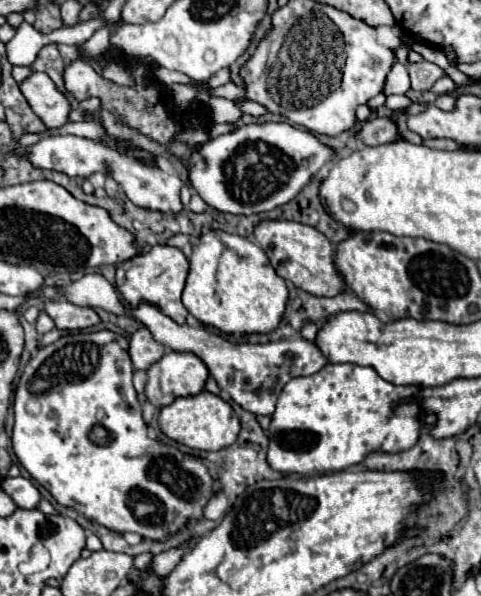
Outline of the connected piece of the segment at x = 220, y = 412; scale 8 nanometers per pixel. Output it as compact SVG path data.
M201 391L195 397L179 397L171 405L161 409L159 415L159 429L173 441L183 443L191 449L203 449L203 451L219 451L223 447L229 447L235 443L235 437L239 435L239 417L231 409L229 403L225 403L221 397Z

